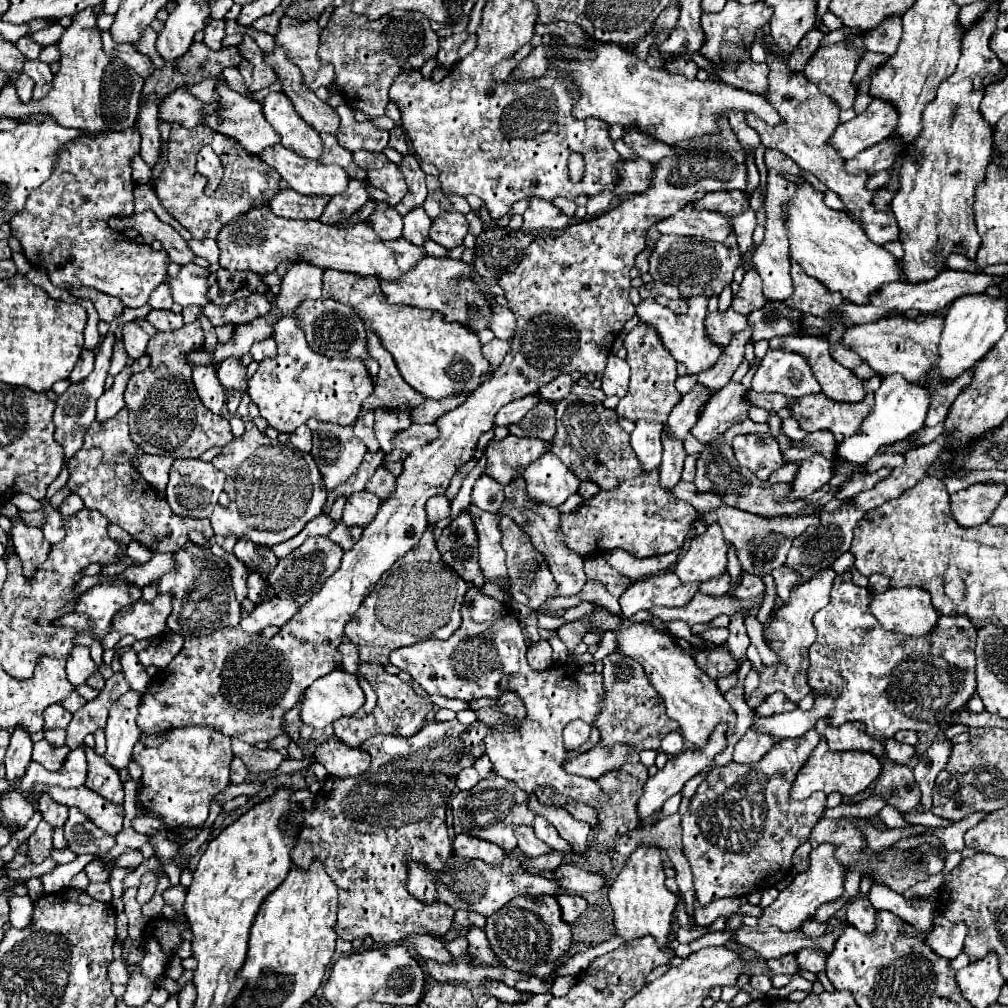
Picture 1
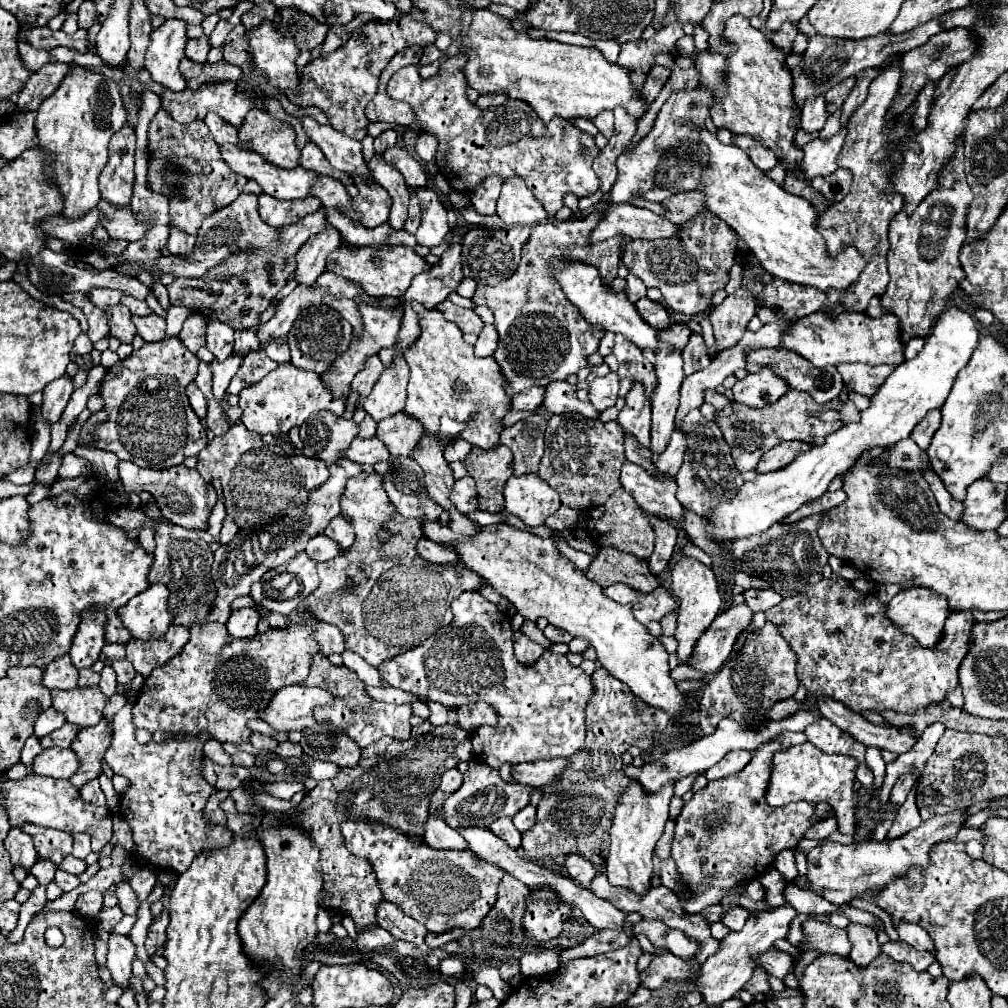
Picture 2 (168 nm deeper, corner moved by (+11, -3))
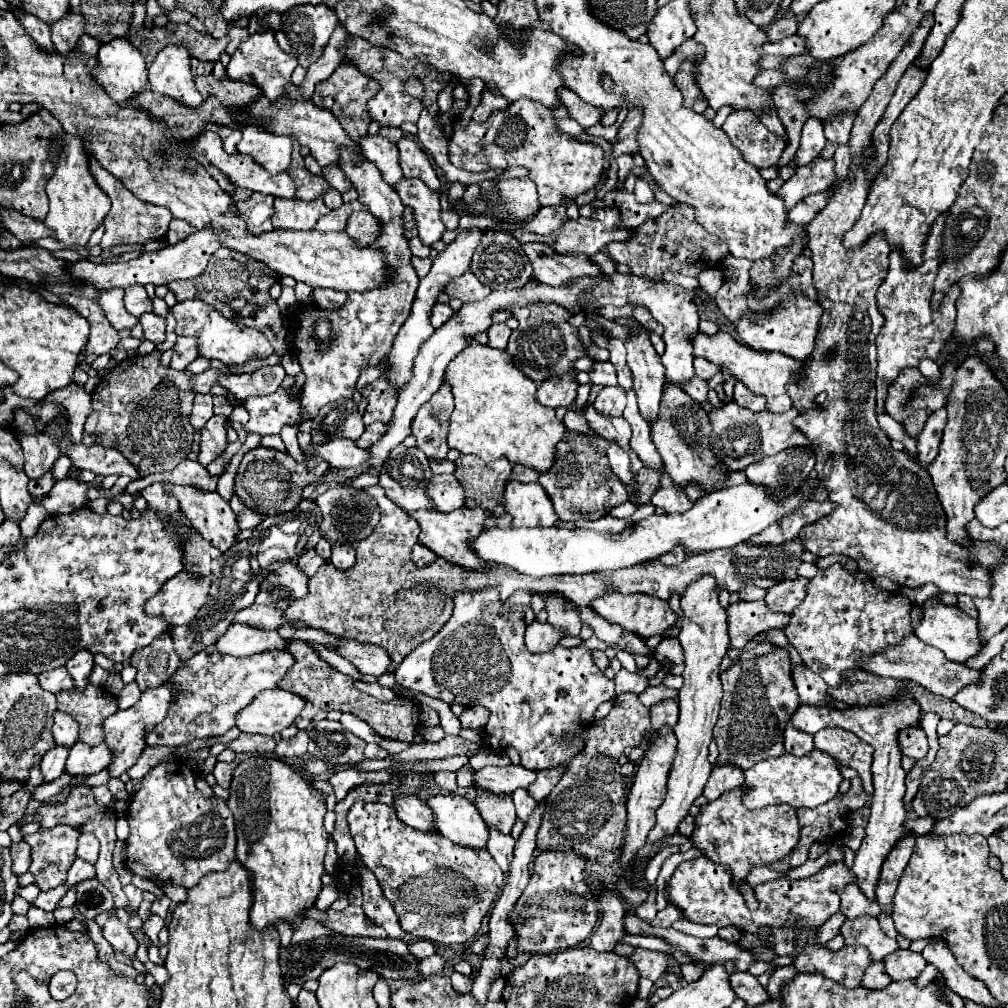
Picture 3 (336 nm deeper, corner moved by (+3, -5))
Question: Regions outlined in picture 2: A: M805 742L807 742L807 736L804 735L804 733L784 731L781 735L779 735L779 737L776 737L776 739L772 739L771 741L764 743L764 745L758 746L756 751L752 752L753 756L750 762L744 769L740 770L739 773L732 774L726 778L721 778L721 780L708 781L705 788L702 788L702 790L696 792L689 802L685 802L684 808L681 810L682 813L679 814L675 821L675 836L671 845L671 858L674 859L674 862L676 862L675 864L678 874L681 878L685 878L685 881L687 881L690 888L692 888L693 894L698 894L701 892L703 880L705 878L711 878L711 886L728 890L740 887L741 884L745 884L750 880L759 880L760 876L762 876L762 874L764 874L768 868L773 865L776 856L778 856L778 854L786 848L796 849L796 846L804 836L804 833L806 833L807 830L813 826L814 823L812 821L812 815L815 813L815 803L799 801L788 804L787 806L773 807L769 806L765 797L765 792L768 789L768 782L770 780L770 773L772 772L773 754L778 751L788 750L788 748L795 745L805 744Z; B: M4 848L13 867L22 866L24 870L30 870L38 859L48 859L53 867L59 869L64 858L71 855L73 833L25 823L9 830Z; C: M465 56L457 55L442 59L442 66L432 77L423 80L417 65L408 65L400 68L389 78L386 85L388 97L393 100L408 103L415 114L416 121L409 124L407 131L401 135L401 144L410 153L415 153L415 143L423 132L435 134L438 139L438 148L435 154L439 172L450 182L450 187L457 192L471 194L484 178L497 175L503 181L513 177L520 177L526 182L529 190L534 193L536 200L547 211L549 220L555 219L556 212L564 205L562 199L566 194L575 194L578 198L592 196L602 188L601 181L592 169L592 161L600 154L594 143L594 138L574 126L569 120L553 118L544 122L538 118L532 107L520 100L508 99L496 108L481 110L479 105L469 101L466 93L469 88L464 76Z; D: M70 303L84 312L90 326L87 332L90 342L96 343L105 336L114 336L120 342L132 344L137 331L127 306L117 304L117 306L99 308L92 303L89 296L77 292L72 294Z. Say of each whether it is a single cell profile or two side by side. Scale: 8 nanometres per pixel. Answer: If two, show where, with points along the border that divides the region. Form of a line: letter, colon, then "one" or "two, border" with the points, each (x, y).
A: one
B: two, border (21, 827), (31, 838), (39, 858)
C: one
D: two, border (103, 308), (107, 322), (109, 335)

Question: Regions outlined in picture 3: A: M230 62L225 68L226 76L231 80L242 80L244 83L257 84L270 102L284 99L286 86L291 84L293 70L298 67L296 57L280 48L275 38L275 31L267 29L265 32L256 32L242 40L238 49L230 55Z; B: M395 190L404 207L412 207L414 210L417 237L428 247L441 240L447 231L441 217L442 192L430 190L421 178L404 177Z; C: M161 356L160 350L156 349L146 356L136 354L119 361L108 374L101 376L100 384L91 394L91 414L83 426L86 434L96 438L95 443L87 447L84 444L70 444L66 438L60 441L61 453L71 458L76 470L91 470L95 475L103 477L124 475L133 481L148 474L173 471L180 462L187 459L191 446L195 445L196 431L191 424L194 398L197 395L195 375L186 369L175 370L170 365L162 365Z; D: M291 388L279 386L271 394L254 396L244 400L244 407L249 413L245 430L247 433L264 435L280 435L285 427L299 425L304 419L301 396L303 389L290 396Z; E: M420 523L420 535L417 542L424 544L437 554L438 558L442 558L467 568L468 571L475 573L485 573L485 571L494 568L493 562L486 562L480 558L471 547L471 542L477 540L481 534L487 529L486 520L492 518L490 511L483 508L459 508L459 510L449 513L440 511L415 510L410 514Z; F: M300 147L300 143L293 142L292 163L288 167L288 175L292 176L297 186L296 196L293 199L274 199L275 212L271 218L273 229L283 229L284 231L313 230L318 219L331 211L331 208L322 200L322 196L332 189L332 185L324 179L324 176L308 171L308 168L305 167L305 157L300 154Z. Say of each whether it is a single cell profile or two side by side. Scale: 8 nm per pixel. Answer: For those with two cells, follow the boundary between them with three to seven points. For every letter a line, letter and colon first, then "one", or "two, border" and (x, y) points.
A: one
B: one
C: two, border (94, 443), (117, 449), (143, 476)
D: one
E: one
F: two, border (295, 197), (307, 200), (315, 197), (322, 198)

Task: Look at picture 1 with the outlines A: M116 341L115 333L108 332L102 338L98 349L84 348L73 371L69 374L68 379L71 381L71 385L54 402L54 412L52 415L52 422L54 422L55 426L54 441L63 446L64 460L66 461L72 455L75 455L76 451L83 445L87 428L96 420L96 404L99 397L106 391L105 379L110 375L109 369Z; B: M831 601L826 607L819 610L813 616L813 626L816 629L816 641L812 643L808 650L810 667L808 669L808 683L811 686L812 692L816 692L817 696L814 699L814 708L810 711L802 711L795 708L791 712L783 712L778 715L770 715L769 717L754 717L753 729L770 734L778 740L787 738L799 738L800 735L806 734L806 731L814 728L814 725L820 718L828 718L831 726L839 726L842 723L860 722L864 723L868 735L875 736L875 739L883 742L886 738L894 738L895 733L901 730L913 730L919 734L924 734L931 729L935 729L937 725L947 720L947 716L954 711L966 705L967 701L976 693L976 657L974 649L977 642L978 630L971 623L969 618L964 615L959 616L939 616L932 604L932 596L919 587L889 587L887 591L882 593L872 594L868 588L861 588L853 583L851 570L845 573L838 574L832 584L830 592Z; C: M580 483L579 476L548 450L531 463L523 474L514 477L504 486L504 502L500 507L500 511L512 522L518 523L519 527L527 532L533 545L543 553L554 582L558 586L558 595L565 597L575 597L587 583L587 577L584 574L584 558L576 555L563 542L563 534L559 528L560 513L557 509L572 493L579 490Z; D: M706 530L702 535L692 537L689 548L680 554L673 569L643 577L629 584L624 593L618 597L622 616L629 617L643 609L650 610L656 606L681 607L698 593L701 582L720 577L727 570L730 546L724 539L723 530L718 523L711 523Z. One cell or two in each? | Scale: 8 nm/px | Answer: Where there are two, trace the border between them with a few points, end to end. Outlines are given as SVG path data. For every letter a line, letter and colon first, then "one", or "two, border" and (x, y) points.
A: two, border (96, 350), (90, 372), (80, 381), (71, 382)
B: two, border (872, 594), (867, 609), (888, 630), (914, 636), (926, 634), (940, 616)
C: two, border (522, 474), (522, 478), (526, 483), (527, 495), (533, 501), (542, 501), (556, 508)
D: two, border (673, 569), (674, 573), (683, 582), (697, 581), (700, 583)

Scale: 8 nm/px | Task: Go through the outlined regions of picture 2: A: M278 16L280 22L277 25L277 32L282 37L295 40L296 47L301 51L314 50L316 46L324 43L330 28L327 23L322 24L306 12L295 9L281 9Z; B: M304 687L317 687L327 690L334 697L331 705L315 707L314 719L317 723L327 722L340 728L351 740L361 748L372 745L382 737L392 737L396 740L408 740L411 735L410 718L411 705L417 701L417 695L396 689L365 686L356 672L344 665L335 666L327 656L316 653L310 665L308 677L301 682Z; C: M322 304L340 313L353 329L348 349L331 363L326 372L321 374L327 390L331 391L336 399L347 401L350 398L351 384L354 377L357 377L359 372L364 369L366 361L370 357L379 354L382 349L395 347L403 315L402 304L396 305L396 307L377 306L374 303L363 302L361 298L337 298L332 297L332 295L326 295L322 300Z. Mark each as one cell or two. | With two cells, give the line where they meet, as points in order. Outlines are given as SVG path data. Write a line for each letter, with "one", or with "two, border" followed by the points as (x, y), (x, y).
A: one
B: two, border (365, 686), (365, 691), (376, 700), (404, 702), (410, 705)
C: two, border (353, 299), (358, 306), (361, 321), (361, 327), (353, 331)

